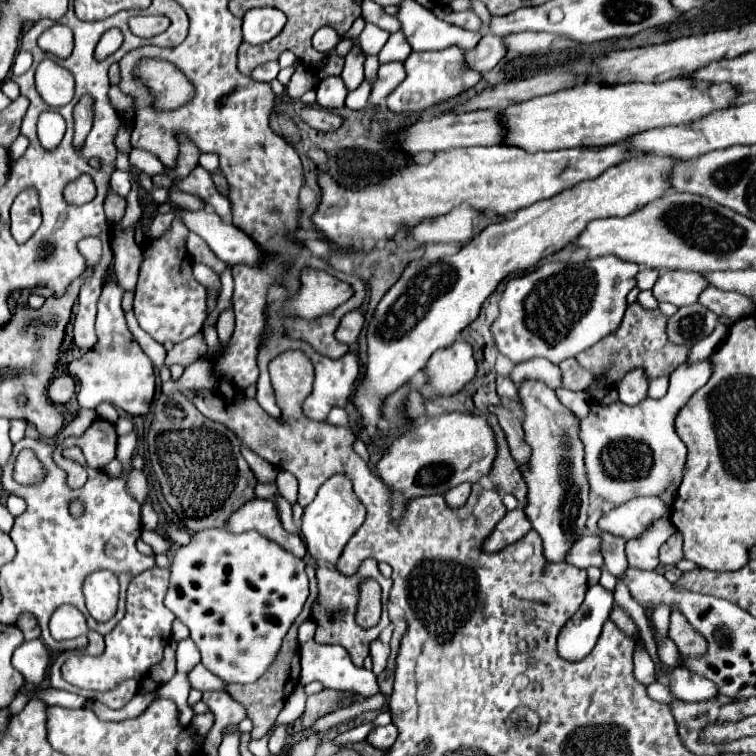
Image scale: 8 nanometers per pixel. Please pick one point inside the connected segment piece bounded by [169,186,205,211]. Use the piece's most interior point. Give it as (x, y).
(178, 198)

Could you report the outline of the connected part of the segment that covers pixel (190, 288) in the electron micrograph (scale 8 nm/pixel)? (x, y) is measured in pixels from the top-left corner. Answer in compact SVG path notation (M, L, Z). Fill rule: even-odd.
M176 218L166 236L144 246L144 262L134 296L134 314L140 328L160 344L176 344L198 334L206 320L206 288L192 276L192 264L184 248L186 236L188 230L184 230L184 224Z

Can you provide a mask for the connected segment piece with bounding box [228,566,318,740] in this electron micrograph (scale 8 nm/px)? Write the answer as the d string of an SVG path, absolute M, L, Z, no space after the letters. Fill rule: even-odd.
M308 566L306 572L308 572L308 578L310 578L310 596L308 596L308 600L306 600L306 606L304 606L302 614L294 620L294 624L290 626L288 634L284 636L284 642L282 642L282 646L280 646L280 652L278 652L278 656L274 658L274 662L270 664L270 668L266 670L266 674L264 674L262 678L258 678L258 682L252 682L252 684L248 684L248 686L246 686L246 684L230 684L230 686L228 686L228 694L230 694L234 700L238 700L240 704L244 704L244 708L246 708L246 712L248 712L248 718L254 722L254 728L252 728L252 732L250 732L250 736L252 736L254 740L256 740L256 738L262 738L262 736L272 728L276 716L280 714L280 710L282 710L282 706L284 706L284 700L292 694L292 690L294 690L296 684L298 684L298 676L300 676L300 652L298 652L296 630L298 630L298 626L300 626L304 620L308 620L308 616L310 616L310 604L314 602L314 598L316 598L316 594L318 594L316 578L314 578L314 566Z

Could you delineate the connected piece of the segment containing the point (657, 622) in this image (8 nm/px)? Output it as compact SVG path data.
M666 605L659 606L652 614L657 635L661 638L668 637L670 614L671 610Z

